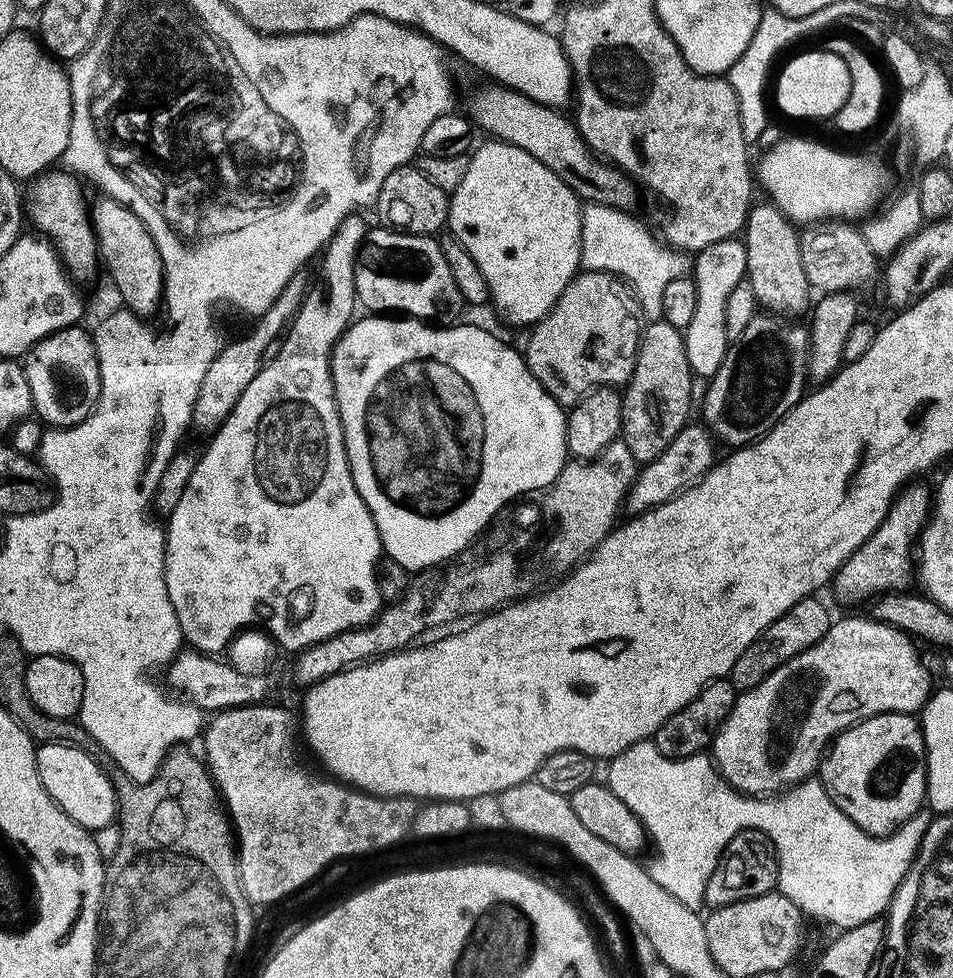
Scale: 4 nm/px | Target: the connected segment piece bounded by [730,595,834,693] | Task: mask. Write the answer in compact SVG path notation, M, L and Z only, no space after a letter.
M810 595L794 602L794 606L790 606L790 610L782 614L782 618L774 618L774 622L770 622L770 626L766 626L766 630L762 630L762 634L758 634L758 638L754 638L754 642L750 642L750 646L746 646L742 654L738 654L738 662L734 662L730 673L732 685L736 687L737 693L754 690L754 686L758 686L758 682L762 682L770 674L774 674L778 666L790 662L790 658L810 650L810 646L826 638L830 626L834 623L834 616L828 613L828 608L822 601L816 599L820 598Z

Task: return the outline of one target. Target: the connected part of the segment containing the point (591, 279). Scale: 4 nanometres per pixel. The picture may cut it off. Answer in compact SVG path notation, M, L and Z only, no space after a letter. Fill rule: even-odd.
M581 271L562 290L552 309L531 329L528 345L522 348L522 355L528 369L538 382L562 406L575 406L588 392L596 388L619 389L627 385L634 374L636 355L640 349L642 313L640 303L632 289L618 276L608 272Z

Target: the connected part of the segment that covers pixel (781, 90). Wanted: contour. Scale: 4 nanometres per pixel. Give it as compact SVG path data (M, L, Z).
M827 50L804 52L780 72L776 80L776 104L796 120L824 120L835 117L850 94L850 70L838 54Z

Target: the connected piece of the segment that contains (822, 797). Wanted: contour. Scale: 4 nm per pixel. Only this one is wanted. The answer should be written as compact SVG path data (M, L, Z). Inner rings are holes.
M643 740L622 750L611 757L607 764L608 788L614 790L614 794L618 794L618 798L622 798L622 802L626 802L626 806L634 810L637 818L644 823L650 848L656 851L652 861L647 861L646 864L650 878L654 878L654 882L658 882L662 890L674 894L674 898L678 898L682 906L691 908L696 908L698 898L703 897L706 882L710 874L714 874L714 866L727 844L744 828L753 828L762 830L762 834L772 839L780 871L778 891L800 907L801 912L809 917L818 916L822 920L829 920L830 923L837 924L835 927L840 930L870 922L885 915L896 887L907 874L918 846L934 819L931 811L921 810L889 836L872 836L869 832L862 831L853 820L846 818L846 814L842 814L838 806L834 806L819 779L802 780L779 794L763 798L745 796L722 779L711 755L701 754L671 760L656 749L652 740Z

